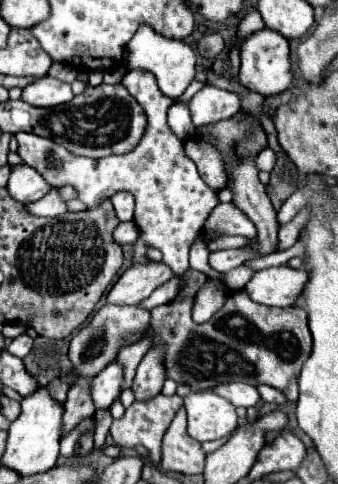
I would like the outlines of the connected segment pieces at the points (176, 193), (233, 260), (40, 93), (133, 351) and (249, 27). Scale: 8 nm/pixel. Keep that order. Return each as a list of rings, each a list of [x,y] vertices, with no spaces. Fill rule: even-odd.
[[[130,70],[122,78],[122,84],[128,88],[128,92],[137,102],[142,104],[148,116],[146,134],[132,152],[122,156],[106,156],[102,160],[92,160],[70,154],[64,146],[58,146],[50,138],[18,132],[16,134],[18,154],[28,166],[40,172],[50,186],[72,184],[78,190],[78,200],[82,200],[88,208],[98,206],[98,202],[112,198],[118,192],[130,192],[136,201],[133,219],[140,230],[138,240],[134,242],[132,264],[142,264],[142,260],[150,260],[146,250],[158,248],[164,256],[162,262],[166,262],[166,266],[174,270],[174,276],[180,278],[190,268],[188,266],[190,246],[202,234],[210,212],[220,204],[220,200],[216,192],[202,182],[194,162],[182,150],[184,142],[176,138],[176,134],[170,130],[166,122],[168,108],[174,104],[174,100],[166,98],[158,90],[152,74],[146,74],[144,70]]]
[[[242,248],[240,250],[218,250],[218,252],[210,254],[210,266],[216,272],[228,272],[254,258],[256,258],[256,254],[252,250],[242,250]]]
[[[52,76],[40,78],[22,90],[22,100],[28,102],[30,106],[38,106],[38,108],[60,106],[60,104],[70,102],[72,98],[74,98],[74,94],[70,90],[70,84],[60,82]]]
[[[146,338],[146,342],[136,342],[132,344],[130,348],[124,348],[122,354],[118,354],[116,362],[122,366],[122,372],[124,372],[124,382],[122,382],[122,390],[130,388],[132,386],[132,380],[134,380],[134,372],[140,364],[140,360],[144,358],[144,354],[148,352],[148,344],[150,340]]]
[[[258,10],[248,12],[248,14],[242,18],[240,26],[238,26],[238,36],[240,36],[240,42],[242,42],[248,34],[258,32],[260,28],[264,28],[264,22],[262,22],[262,16],[258,14]]]

